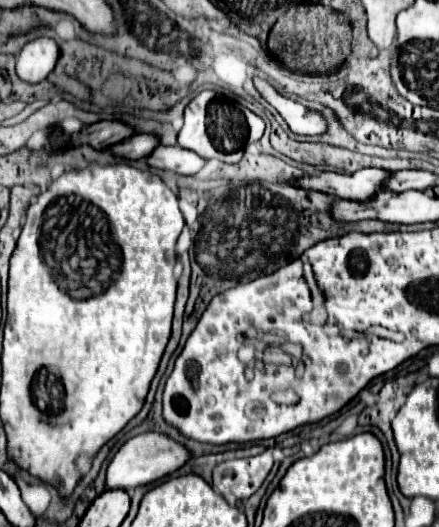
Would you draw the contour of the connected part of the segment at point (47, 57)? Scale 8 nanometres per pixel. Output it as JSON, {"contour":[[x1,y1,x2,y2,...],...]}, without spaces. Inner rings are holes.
{"contour":[[46,36,34,38,18,54,16,74,24,82,36,84,54,70,56,60,58,60,58,44]]}

